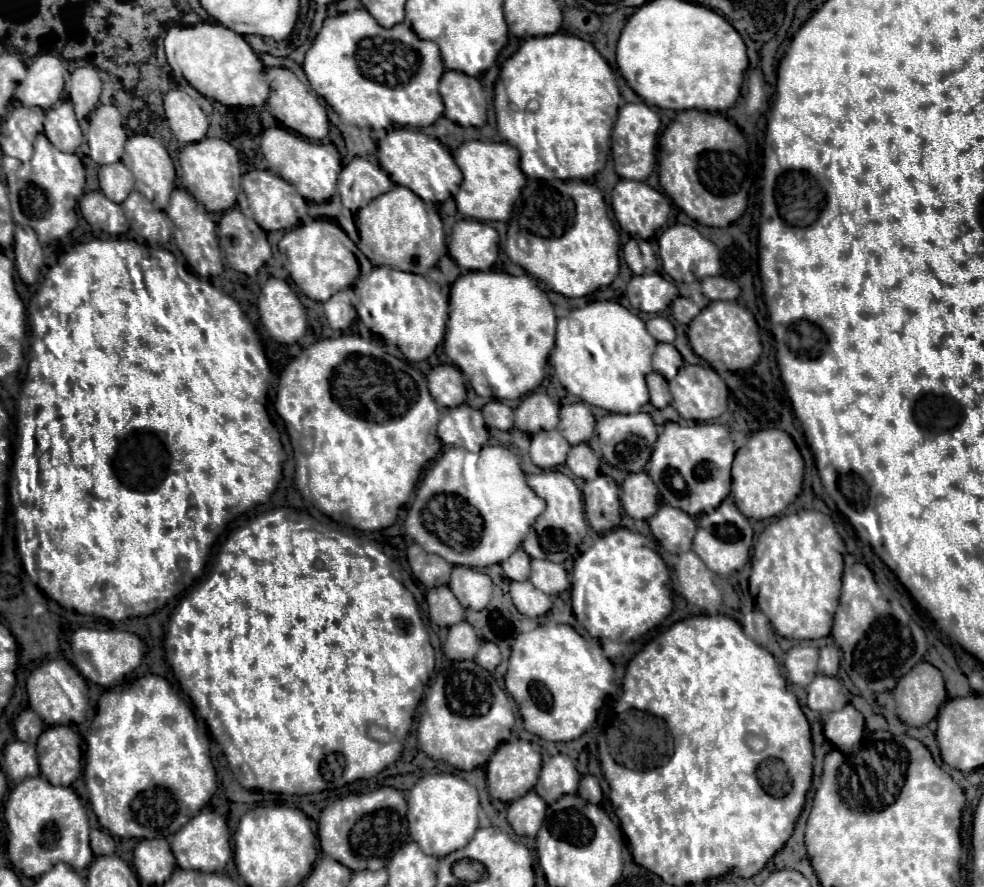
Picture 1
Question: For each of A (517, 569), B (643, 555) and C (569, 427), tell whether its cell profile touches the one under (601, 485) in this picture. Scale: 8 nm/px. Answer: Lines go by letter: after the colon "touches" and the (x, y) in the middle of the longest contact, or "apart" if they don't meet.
A: apart
B: touches (609, 530)
C: apart

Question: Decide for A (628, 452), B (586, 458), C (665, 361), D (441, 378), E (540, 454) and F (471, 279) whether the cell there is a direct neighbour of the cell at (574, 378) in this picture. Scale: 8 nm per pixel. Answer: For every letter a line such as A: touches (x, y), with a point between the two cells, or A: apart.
A: touches (624, 413)
B: apart
C: touches (652, 357)
D: apart
E: apart
F: touches (553, 344)

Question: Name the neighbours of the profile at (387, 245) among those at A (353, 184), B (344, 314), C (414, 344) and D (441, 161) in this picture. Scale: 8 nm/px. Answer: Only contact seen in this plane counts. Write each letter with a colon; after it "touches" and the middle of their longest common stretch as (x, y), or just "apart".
A: touches (376, 197)
B: apart
C: touches (404, 271)
D: touches (416, 194)

